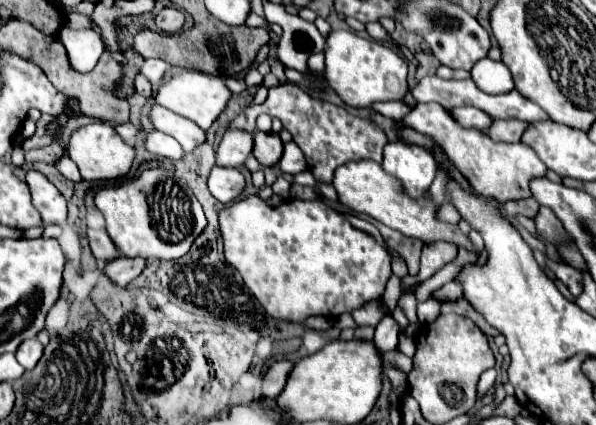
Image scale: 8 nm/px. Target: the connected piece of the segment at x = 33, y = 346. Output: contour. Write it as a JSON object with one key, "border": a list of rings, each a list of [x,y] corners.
{"border":[[[34,337],[34,339],[28,339],[20,345],[20,349],[16,351],[16,359],[24,369],[32,371],[36,367],[36,361],[40,361],[42,351],[44,351],[44,345]]]}

